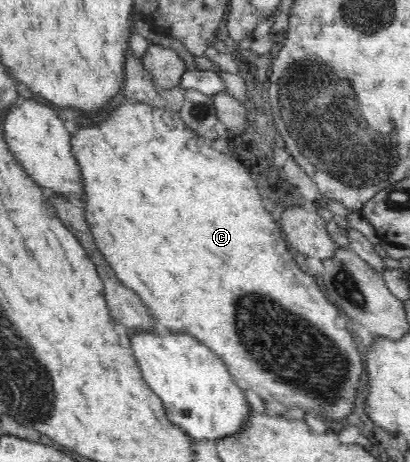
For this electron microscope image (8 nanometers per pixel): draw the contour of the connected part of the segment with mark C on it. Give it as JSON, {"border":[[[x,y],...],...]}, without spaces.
{"border":[[[126,102],[115,107],[105,121],[93,125],[81,125],[70,137],[72,152],[80,165],[80,172],[84,186],[85,207],[83,215],[92,232],[95,247],[101,251],[109,265],[115,270],[117,277],[131,288],[140,298],[146,311],[151,311],[159,324],[164,325],[172,335],[189,335],[197,339],[219,356],[232,375],[234,382],[244,391],[251,391],[261,397],[263,401],[277,401],[285,407],[299,407],[303,411],[313,411],[323,419],[345,419],[355,407],[359,379],[363,375],[363,361],[359,351],[355,349],[353,337],[347,329],[337,327],[339,319],[338,307],[335,307],[329,298],[323,297],[319,291],[321,287],[318,277],[307,274],[300,268],[291,250],[289,243],[283,241],[282,228],[275,223],[263,203],[259,193],[258,183],[252,173],[232,155],[221,153],[212,147],[208,138],[196,134],[182,120],[179,113],[168,108],[156,109],[145,103]]]}

